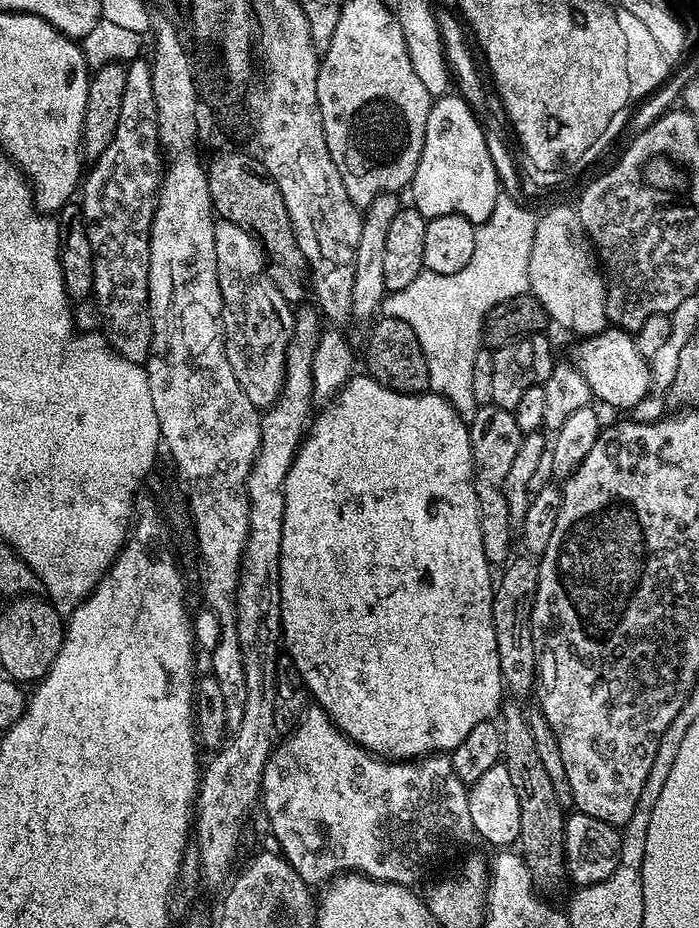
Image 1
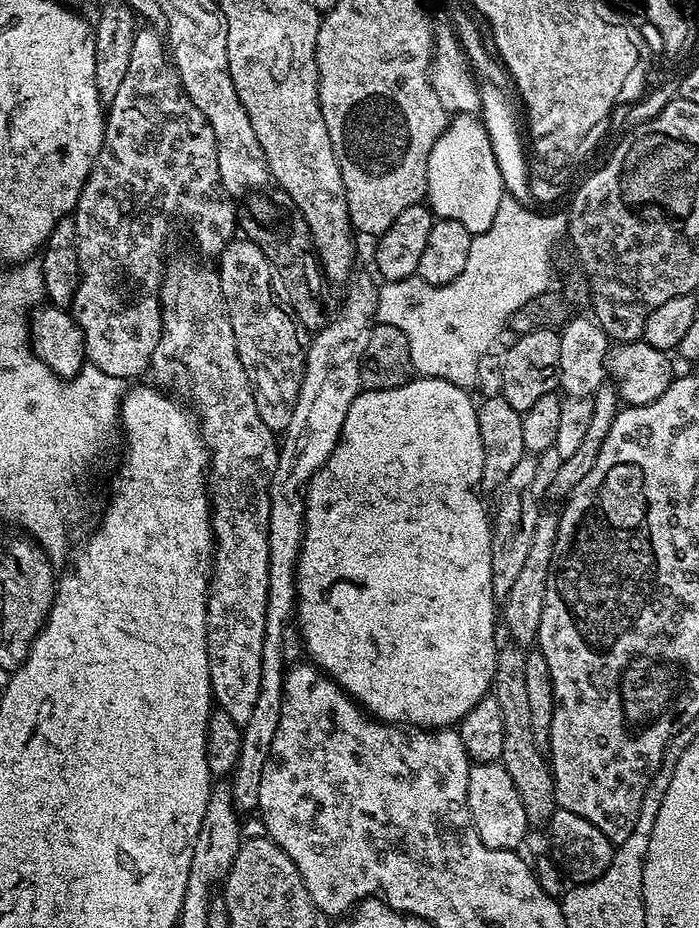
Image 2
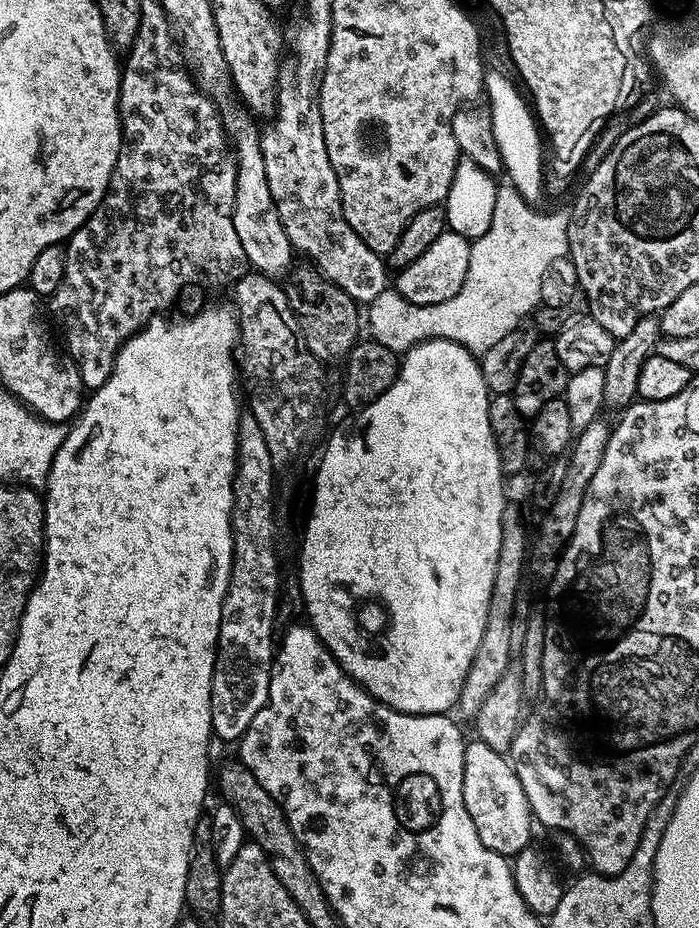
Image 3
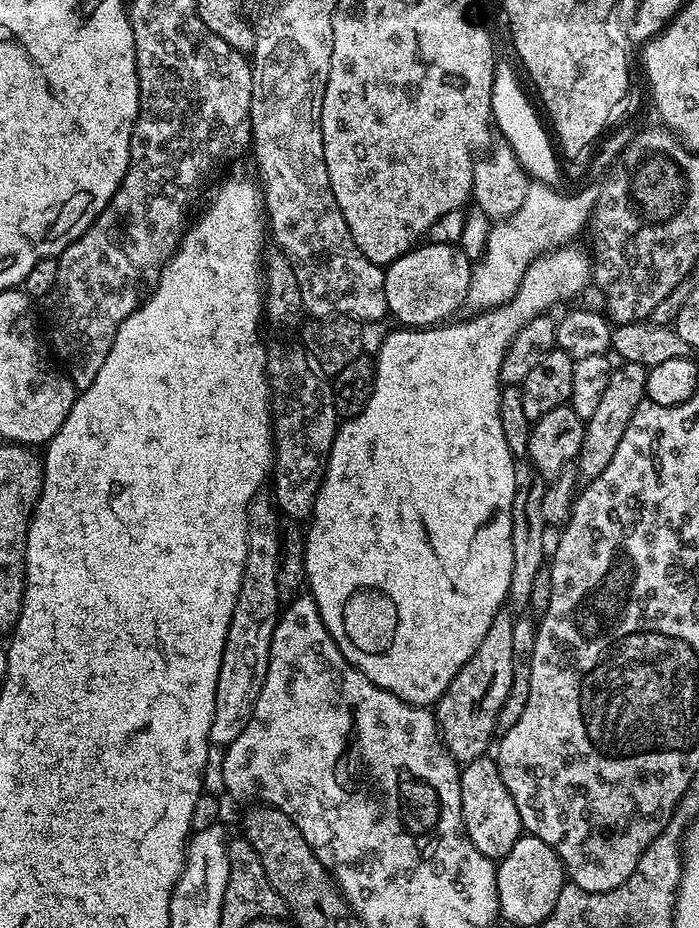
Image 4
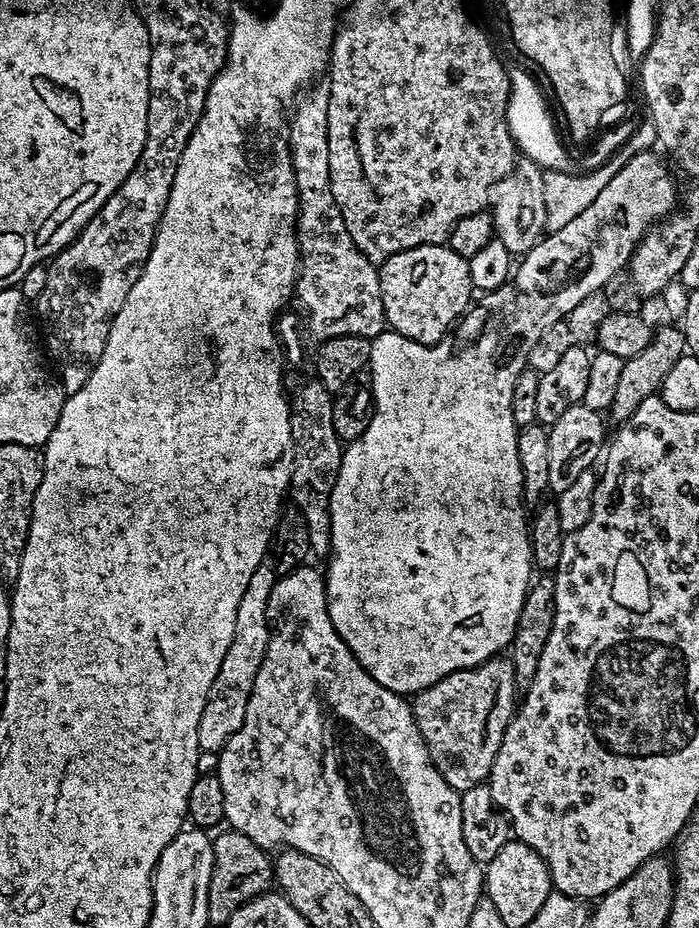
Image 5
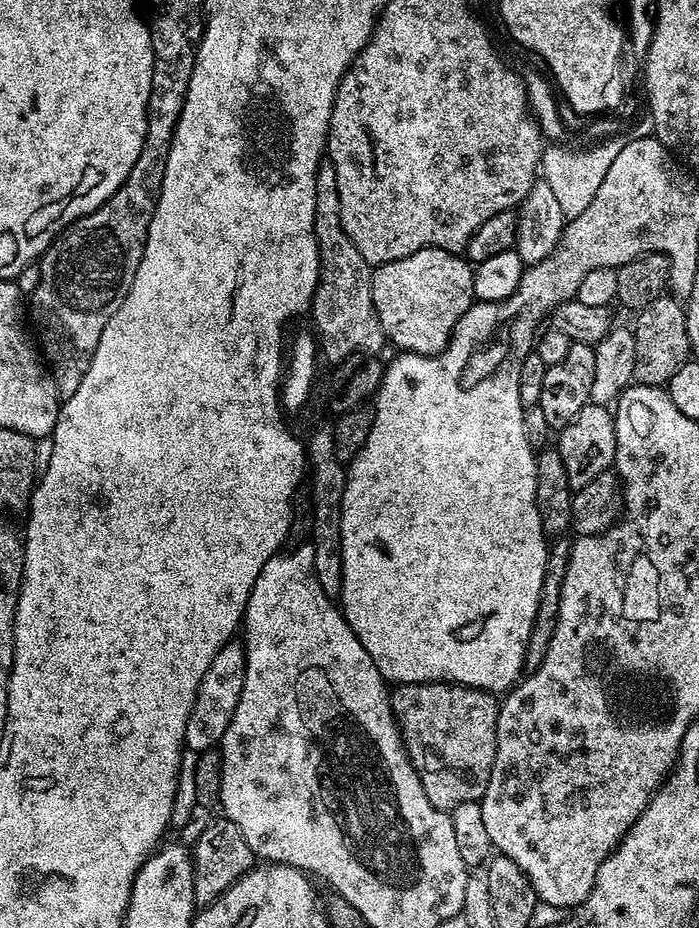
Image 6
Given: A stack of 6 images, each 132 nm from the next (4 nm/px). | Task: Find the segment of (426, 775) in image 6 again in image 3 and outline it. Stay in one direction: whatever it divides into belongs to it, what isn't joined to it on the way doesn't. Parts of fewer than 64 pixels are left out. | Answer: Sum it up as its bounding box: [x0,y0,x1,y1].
[458,506,530,718]

